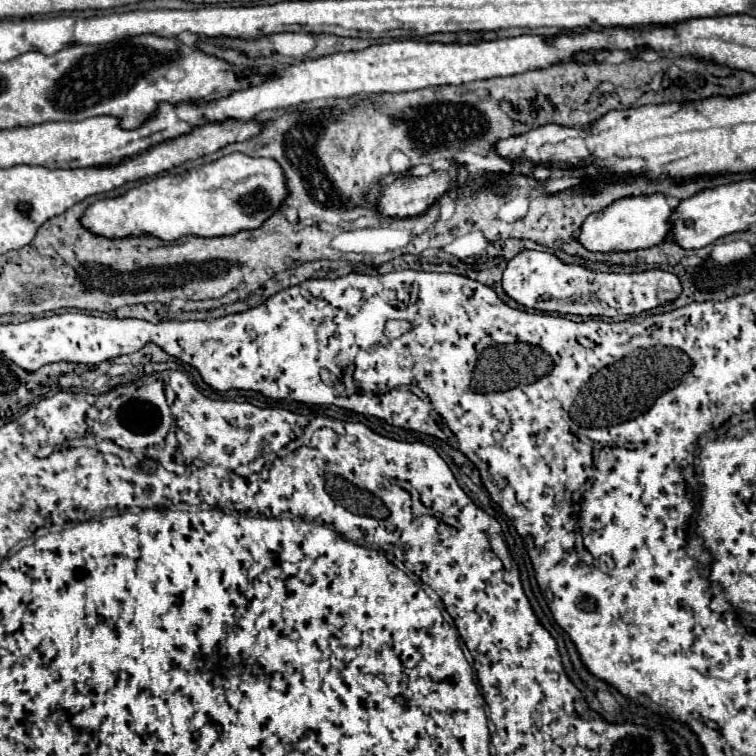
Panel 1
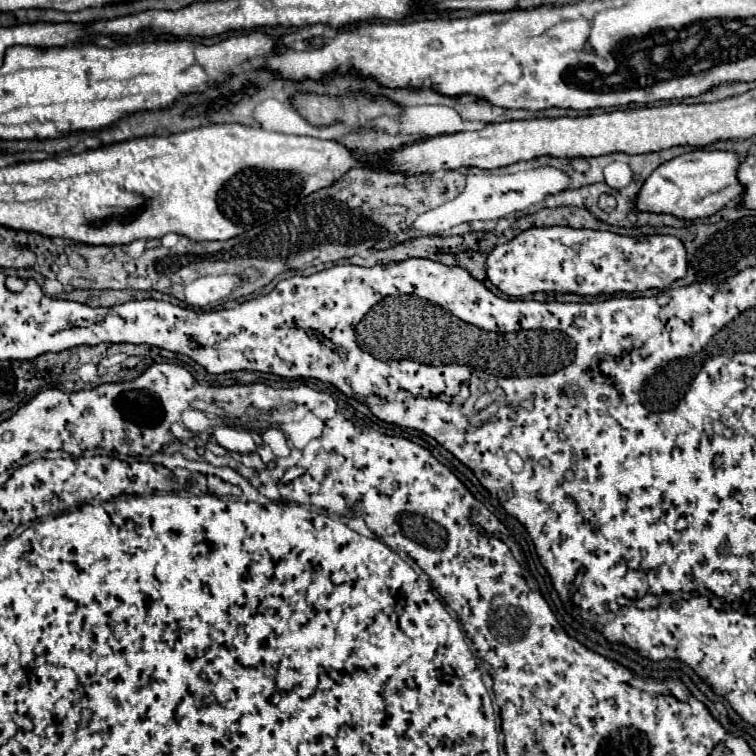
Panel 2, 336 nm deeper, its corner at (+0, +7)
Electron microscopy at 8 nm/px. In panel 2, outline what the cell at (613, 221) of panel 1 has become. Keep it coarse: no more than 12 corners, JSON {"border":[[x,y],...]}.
{"border":[[693,149],[665,161],[641,211],[711,217],[743,197],[735,151]]}

